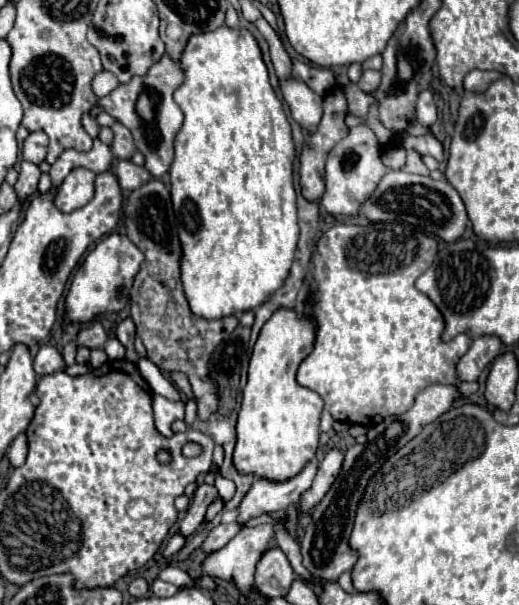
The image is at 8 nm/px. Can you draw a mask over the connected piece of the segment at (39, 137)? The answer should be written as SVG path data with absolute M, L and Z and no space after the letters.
M34 131L26 137L24 147L22 147L22 155L26 161L32 163L42 163L48 151L48 135L44 131Z

